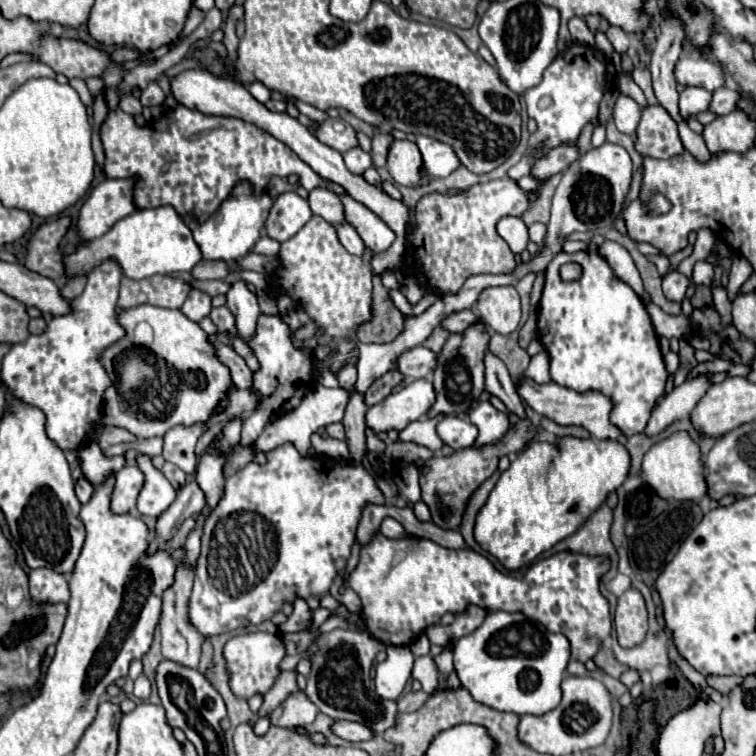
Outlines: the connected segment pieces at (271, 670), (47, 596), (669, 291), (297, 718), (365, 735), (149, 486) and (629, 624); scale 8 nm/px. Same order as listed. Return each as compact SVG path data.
M248 632L248 634L240 634L230 638L224 644L224 660L226 660L226 672L228 672L228 686L234 692L236 698L248 700L256 694L264 696L272 684L276 682L276 678L280 676L280 662L286 656L286 646L280 638L280 634L272 634L272 632Z
M38 568L28 574L30 578L30 596L32 600L38 600L40 604L58 604L58 602L68 602L70 592L68 592L68 582L62 574L56 574L54 570Z
M678 270L668 272L668 274L664 276L664 280L662 280L664 296L666 296L668 300L674 300L674 302L682 302L682 300L684 300L684 294L686 294L688 286L690 286L690 280L688 280L684 274L680 274Z
M298 690L270 714L270 724L280 728L302 728L306 724L312 724L316 714L316 706L306 698L304 692Z
M336 720L332 724L332 732L344 740L350 742L360 742L360 740L370 740L374 736L374 732L370 728L366 728L360 722L348 722L348 720Z
M138 454L136 464L144 472L144 488L138 494L136 508L140 514L160 516L174 502L176 490L166 480L166 476L152 464L152 458L148 454Z
M628 588L620 598L614 612L614 628L616 638L622 648L634 648L644 642L648 632L648 614L644 606L644 598L638 590Z

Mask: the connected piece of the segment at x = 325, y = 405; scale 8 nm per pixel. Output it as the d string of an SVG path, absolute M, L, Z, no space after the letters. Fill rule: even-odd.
M314 386L306 396L304 396L304 400L302 400L302 404L296 408L296 410L292 410L292 412L288 412L288 414L282 414L282 416L276 416L266 428L264 428L264 432L260 434L260 438L252 444L252 446L244 446L244 448L240 448L238 452L236 452L236 456L232 456L232 460L228 460L228 468L224 468L224 478L228 478L228 476L234 476L240 468L244 468L244 464L250 464L250 462L254 462L254 456L256 456L256 452L272 452L272 448L278 448L280 444L284 444L284 442L290 442L298 452L300 452L300 456L316 456L316 450L314 450L314 446L312 446L312 442L310 442L310 436L314 434L314 432L318 432L320 428L324 428L324 426L328 426L328 424L334 424L334 422L342 422L342 418L344 418L344 408L346 408L346 404L348 404L348 396L350 396L350 392L348 390L344 390L344 388L324 388L324 386Z

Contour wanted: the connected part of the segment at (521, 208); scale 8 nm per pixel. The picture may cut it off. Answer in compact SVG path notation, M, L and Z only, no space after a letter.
M500 178L486 184L476 184L466 190L448 190L448 192L432 192L422 196L414 208L415 218L412 228L406 230L408 256L414 258L418 266L418 278L426 280L426 286L436 294L456 294L464 286L464 280L472 274L504 274L512 272L516 266L514 254L508 244L496 234L496 222L502 216L522 216L528 208L528 192L520 190L514 180Z

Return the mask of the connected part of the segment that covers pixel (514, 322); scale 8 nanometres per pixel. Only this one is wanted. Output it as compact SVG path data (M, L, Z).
M514 286L486 288L476 302L476 310L492 332L508 336L520 324L520 294Z

